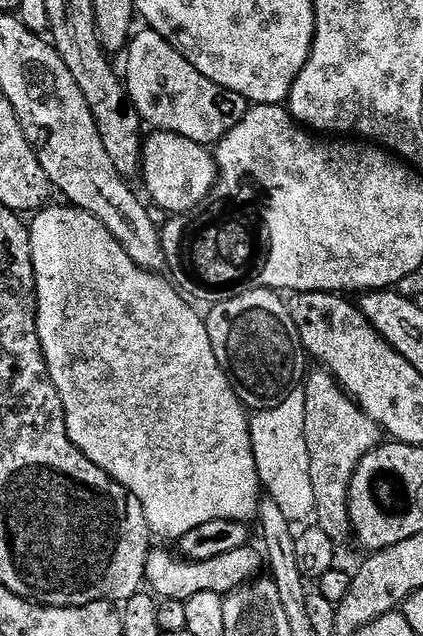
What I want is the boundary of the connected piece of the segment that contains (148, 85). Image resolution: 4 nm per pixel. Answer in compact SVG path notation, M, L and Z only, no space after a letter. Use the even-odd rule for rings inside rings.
M138 29L127 41L122 69L124 89L145 123L158 130L169 130L195 142L215 144L224 133L234 128L249 108L248 99L230 92L214 80L202 76L182 52L171 46L158 32ZM128 54L128 55L127 55Z

